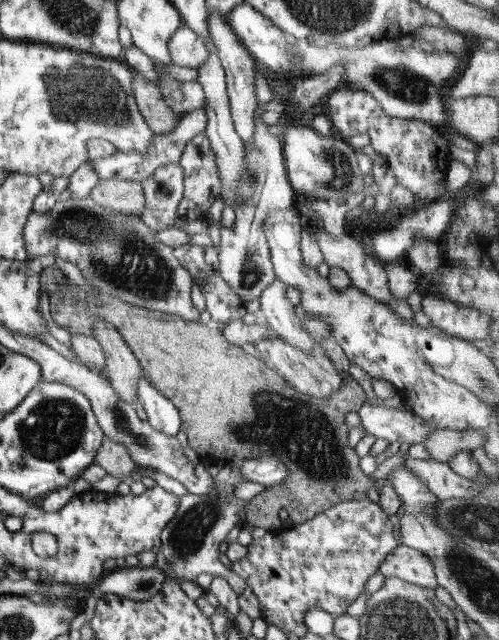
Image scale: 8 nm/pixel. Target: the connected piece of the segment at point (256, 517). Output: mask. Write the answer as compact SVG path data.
M71 283L62 290L53 292L50 295L52 318L72 336L82 334L94 337L97 320L105 320L115 326L153 388L157 388L178 409L182 430L188 437L189 446L200 456L205 470L219 462L229 462L232 458L257 458L269 454L275 454L287 466L289 474L283 482L266 487L263 492L245 502L243 516L247 527L260 526L269 531L280 529L283 522L279 519L278 512L281 508L285 508L293 524L298 525L336 504L367 499L367 490L379 484L372 476L365 476L359 467L360 457L347 441L349 425L345 423L345 416L348 412L358 413L366 403L365 392L350 375L342 381L340 390L331 397L319 399L302 394L252 351L229 343L213 324L187 322L175 314L145 310L92 287L95 297L86 297L81 287Z

